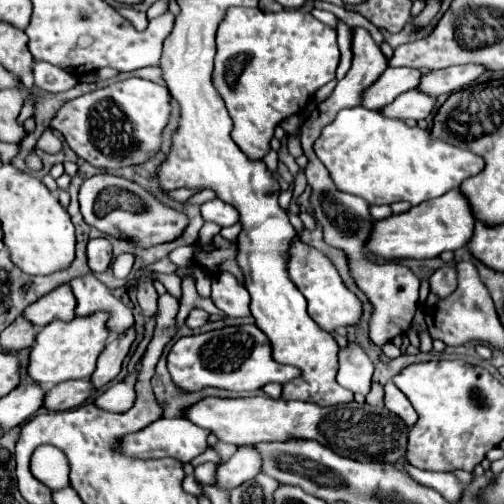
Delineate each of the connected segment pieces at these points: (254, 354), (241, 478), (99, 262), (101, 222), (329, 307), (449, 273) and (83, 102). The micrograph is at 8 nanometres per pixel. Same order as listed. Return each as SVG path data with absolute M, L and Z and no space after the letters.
M256 325L222 327L200 335L180 337L168 353L168 371L172 381L186 391L200 391L202 387L220 387L228 391L256 391L266 383L288 383L300 375L300 369L274 361L268 337Z
M238 447L238 451L224 463L216 465L216 485L230 491L260 473L260 455L254 447Z
M90 239L86 253L88 253L88 265L96 273L106 271L112 263L112 245L108 239Z
M100 173L100 175L86 179L80 187L78 199L80 199L80 211L88 225L92 225L104 233L110 233L114 237L130 239L142 247L172 241L172 239L180 237L184 227L188 225L188 219L184 213L158 203L140 185L136 185L128 179L110 175L110 173Z
M294 237L292 249L290 249L290 261L288 261L288 275L296 283L296 287L302 291L302 295L308 301L308 315L322 327L324 331L332 333L340 327L354 327L362 319L362 301L344 285L342 277L338 275L336 267L330 263L326 255L316 251L314 247L302 243L298 237Z
M444 265L430 275L428 283L430 291L436 293L436 297L448 297L456 289L456 269Z
M130 77L68 101L52 119L52 127L58 129L66 137L72 151L78 153L82 159L86 159L88 163L104 169L120 169L120 167L144 163L154 151L158 151L160 133L166 127L168 117L170 117L168 89L164 89L164 85L158 85L140 77Z

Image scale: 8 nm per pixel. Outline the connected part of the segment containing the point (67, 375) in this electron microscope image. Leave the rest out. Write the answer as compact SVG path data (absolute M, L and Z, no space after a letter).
M94 313L90 317L76 317L68 323L52 321L50 325L46 325L38 333L38 337L32 345L30 361L26 367L28 377L34 383L44 385L46 389L56 383L70 381L70 379L88 379L96 369L98 355L106 347L106 339L108 339L106 319L108 319L106 313Z

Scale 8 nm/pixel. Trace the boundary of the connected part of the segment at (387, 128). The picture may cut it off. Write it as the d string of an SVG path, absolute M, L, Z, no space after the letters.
M364 107L342 109L338 117L322 129L320 139L316 139L314 143L314 153L330 171L330 177L340 191L362 197L364 201L368 201L368 205L390 205L396 201L408 201L412 205L418 205L460 187L464 179L484 169L482 157L466 149L458 149L446 141L432 139L430 133L420 127L408 127L404 121L386 119L380 115L380 111L368 111Z

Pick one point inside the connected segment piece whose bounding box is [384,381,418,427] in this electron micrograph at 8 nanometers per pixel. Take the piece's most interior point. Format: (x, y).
(396, 401)

